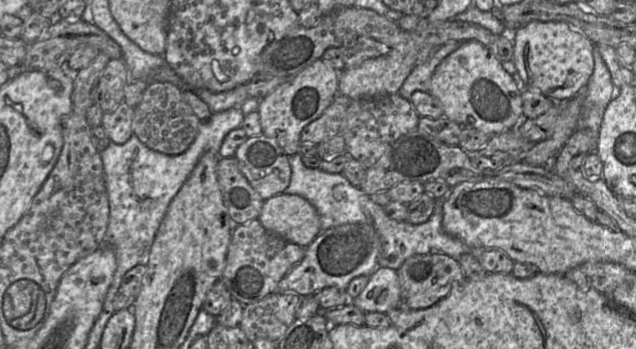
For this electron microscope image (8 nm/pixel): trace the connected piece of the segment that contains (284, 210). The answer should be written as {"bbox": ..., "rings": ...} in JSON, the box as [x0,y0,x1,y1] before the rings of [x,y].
{"bbox":[257,193,322,248],"rings":[[[281,193],[265,200],[257,220],[268,232],[304,248],[322,231],[318,212],[299,195]]]}

